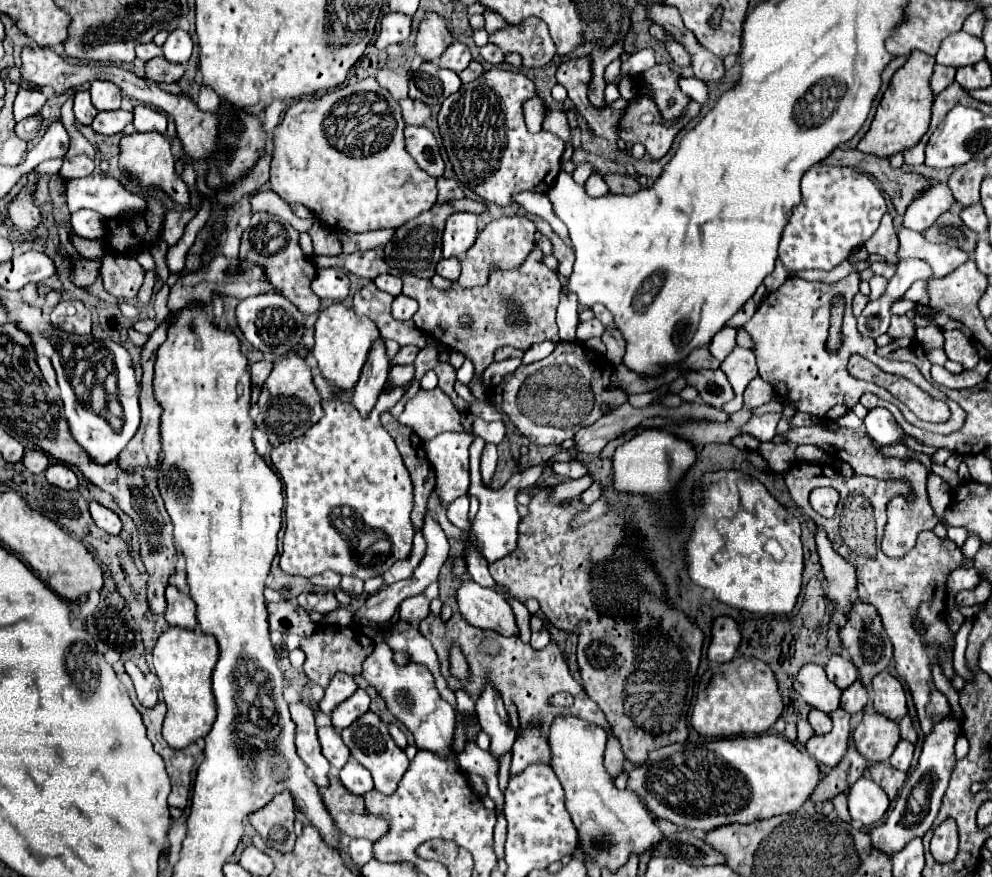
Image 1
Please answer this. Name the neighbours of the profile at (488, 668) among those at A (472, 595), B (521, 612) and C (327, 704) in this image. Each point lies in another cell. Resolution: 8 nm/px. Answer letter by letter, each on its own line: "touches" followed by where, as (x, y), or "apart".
A: touches (466, 620)
B: touches (522, 639)
C: apart

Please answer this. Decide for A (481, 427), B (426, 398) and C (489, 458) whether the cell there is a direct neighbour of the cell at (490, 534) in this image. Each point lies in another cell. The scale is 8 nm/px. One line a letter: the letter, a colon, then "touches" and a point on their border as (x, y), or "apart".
A: touches (477, 433)
B: touches (460, 420)
C: touches (479, 468)

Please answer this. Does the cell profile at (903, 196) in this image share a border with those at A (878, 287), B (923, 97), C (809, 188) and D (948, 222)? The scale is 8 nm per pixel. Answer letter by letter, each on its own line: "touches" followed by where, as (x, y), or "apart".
A: apart
B: touches (876, 155)
C: touches (860, 171)
D: apart

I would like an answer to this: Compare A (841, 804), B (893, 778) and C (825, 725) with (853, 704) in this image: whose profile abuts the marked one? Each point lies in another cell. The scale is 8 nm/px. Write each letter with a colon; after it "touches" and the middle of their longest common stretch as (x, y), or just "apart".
A: apart
B: apart
C: apart

